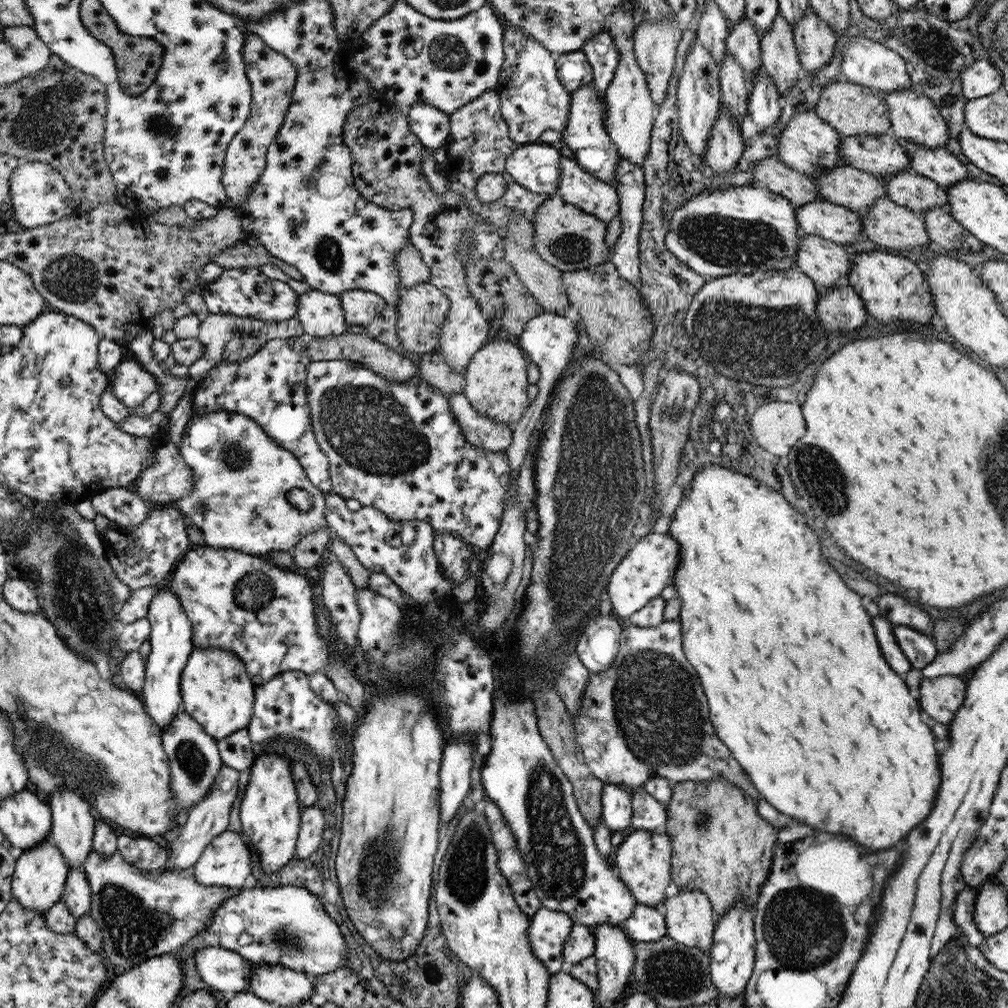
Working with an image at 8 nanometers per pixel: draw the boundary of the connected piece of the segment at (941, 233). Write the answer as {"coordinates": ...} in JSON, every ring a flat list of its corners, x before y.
{"coordinates":[[932,208,926,212,920,212,926,226,926,233,930,242,936,242,948,251,955,250,958,254,968,252,980,252,984,248,970,231,966,231,950,213,941,208]]}

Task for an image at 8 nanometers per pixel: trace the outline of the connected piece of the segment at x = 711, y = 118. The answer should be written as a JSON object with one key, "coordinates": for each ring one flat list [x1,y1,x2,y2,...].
{"coordinates":[[694,40,688,48,684,70,677,89,677,103,679,110,679,124,682,136,692,150,692,154,704,157,708,138,712,136,712,128,718,120,718,110,721,108,721,86,719,84,719,65,712,58,712,54]]}

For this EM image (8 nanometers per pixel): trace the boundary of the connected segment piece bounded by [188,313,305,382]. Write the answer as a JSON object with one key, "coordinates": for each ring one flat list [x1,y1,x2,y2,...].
{"coordinates":[[210,313,201,320,200,330,197,339,204,345,202,358,194,361,188,366,188,375,195,381,201,381,214,365,222,362,240,362,254,353,258,352,268,340,276,338,296,338,302,336,302,324,297,316,283,321,264,321,254,317,240,317,228,313]]}

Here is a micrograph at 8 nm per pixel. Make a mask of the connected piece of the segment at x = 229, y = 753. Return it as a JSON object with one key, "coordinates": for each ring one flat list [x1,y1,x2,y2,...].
{"coordinates":[[248,729,236,731,234,735,226,736,218,742,223,764,245,775,255,762,256,756,252,750,251,734]]}

